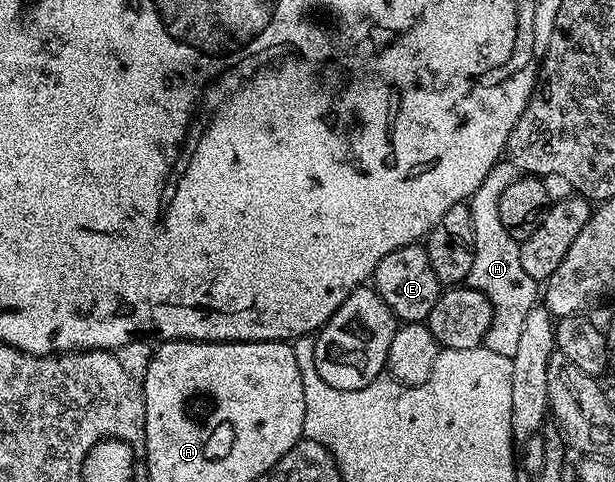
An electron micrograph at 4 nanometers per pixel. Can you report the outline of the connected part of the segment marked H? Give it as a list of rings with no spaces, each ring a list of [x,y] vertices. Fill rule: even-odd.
[[[499,160],[484,176],[484,184],[476,188],[476,192],[468,199],[472,212],[472,232],[474,233],[474,255],[472,256],[472,272],[468,272],[465,285],[476,292],[484,292],[492,304],[492,324],[486,333],[485,345],[492,348],[499,356],[516,356],[516,348],[520,341],[520,332],[524,329],[524,320],[528,320],[528,312],[532,310],[540,298],[539,283],[534,281],[520,264],[518,251],[519,239],[511,236],[500,224],[500,192],[515,182],[520,172],[508,160]]]

